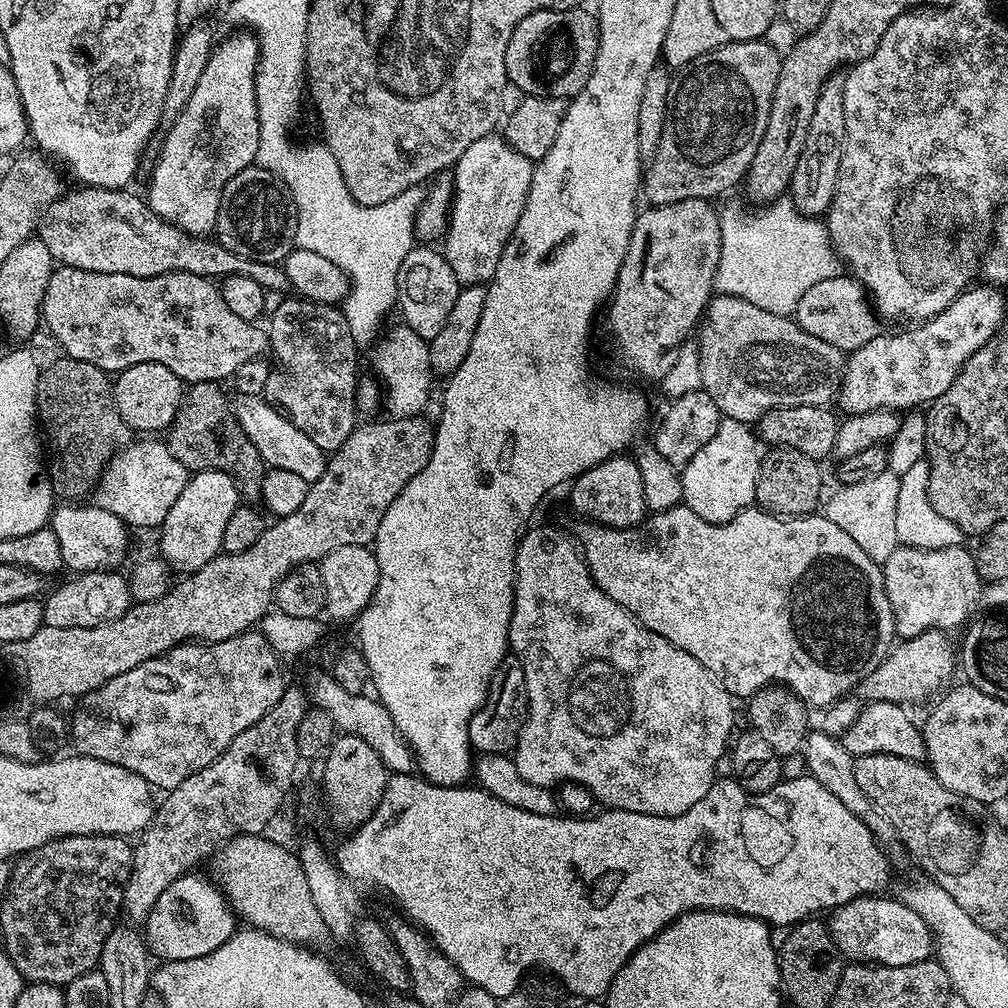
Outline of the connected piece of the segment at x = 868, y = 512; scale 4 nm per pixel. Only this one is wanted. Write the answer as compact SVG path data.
M888 469L874 478L852 484L841 485L824 504L824 514L828 520L834 522L845 530L854 542L861 546L872 561L882 564L898 547L897 518L898 490L900 489L900 476Z

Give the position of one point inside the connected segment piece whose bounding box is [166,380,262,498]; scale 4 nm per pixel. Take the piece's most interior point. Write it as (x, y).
(205, 435)

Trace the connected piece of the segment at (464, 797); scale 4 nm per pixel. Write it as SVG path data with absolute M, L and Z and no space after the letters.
M392 774L388 777L388 785L384 787L382 794L382 802L378 802L378 806L374 810L374 814L364 824L359 825L351 833L349 840L344 840L340 844L340 849L334 852L334 863L339 869L341 876L345 881L353 880L356 884L365 884L368 888L377 888L380 892L392 896L392 900L405 912L407 919L411 923L419 926L426 933L429 940L435 944L439 952L464 952L464 969L460 971L461 977L469 985L481 988L497 998L503 998L515 993L521 986L520 979L524 976L527 968L545 968L548 972L553 972L555 979L559 981L565 988L568 987L574 995L579 998L600 998L608 991L608 987L612 985L612 980L618 974L618 970L622 970L622 966L633 954L644 945L646 940L653 938L662 931L662 929L670 922L674 922L684 912L736 912L739 916L753 916L759 920L763 920L769 926L773 925L793 925L799 924L802 920L815 917L817 914L827 913L829 910L850 902L859 896L874 896L885 891L884 888L888 884L888 856L883 852L881 845L878 843L875 834L868 829L866 822L862 818L858 818L854 814L850 814L850 810L846 810L846 806L842 806L842 802L838 802L838 798L834 798L834 794L830 794L830 790L826 790L826 786L822 786L822 782L818 782L814 777L807 774L796 776L793 780L788 778L781 779L780 783L775 784L768 792L757 792L755 794L748 793L745 788L740 787L737 780L731 778L717 779L714 787L708 791L706 798L702 798L702 802L694 802L694 806L690 806L690 810L686 810L686 814L678 814L677 816L655 816L654 814L638 814L630 810L622 810L621 808L613 808L611 810L600 810L595 814L589 815L587 818L573 818L568 814L530 814L530 810L518 810L518 806L510 806L510 802L502 802L502 798L494 798L494 794L485 792L479 786L457 786L454 788L443 788L440 784L432 784L425 780L419 774Z

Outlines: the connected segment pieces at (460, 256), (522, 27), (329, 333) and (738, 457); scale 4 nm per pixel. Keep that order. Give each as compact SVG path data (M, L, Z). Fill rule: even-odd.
M500 134L478 138L458 158L454 166L452 211L448 214L448 231L442 237L442 251L461 285L487 285L494 278L502 250L506 250L506 242L514 234L518 218L522 218L533 167L533 161L512 148Z
M587 7L570 10L538 10L534 14L526 14L518 26L514 26L514 34L510 34L510 46L506 46L506 74L508 83L514 89L521 88L527 95L558 96L571 98L586 86L590 74L594 70L594 58L598 54L600 26L595 15L586 10Z
M284 298L267 317L266 331L271 351L276 351L280 368L273 370L266 382L262 399L278 410L314 446L331 454L350 438L358 423L356 404L357 344L351 337L350 327L339 307L314 304L303 298ZM292 299L292 300L288 300Z
M723 417L717 433L710 438L710 442L706 442L705 446L694 454L694 458L681 469L682 502L703 521L725 524L755 503L760 452L756 450L757 437L749 428L751 427L743 420Z

